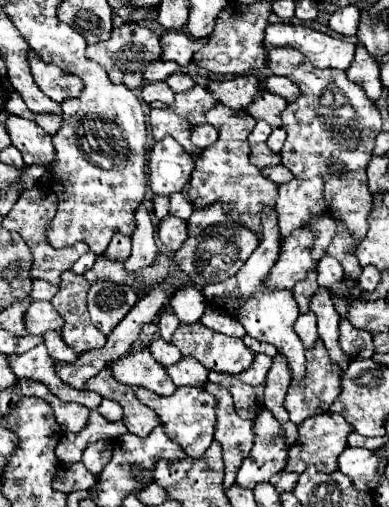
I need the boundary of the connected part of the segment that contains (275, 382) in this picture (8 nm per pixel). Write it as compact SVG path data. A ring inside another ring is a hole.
M276 355L268 371L268 377L266 377L266 385L264 385L266 387L264 389L264 409L268 409L276 417L280 427L284 429L286 447L292 447L298 441L298 427L288 421L288 411L284 409L284 399L286 399L290 381L292 379L286 367L286 359Z

